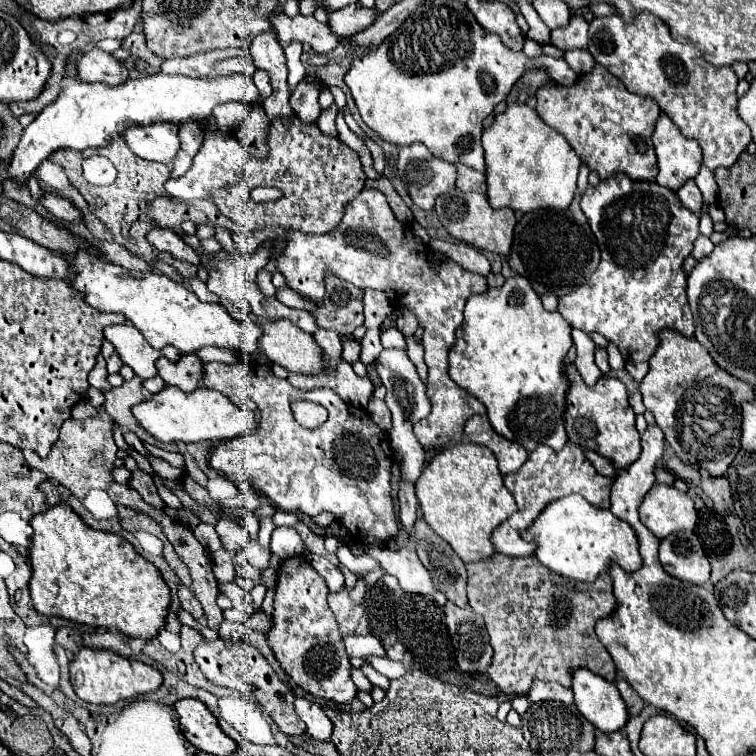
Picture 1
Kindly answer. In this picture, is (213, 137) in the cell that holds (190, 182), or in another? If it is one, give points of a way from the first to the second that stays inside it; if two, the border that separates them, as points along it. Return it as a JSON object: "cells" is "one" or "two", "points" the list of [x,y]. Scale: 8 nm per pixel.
{"cells":"one","points":[[206,160]]}

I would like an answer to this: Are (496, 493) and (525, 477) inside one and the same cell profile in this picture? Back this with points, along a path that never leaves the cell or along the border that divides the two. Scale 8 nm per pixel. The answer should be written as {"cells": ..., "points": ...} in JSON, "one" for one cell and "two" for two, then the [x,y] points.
{"cells":"two","points":[[495,553],[489,539],[490,534],[502,522],[508,520],[513,513],[519,510],[518,500],[506,488],[503,476]]}

